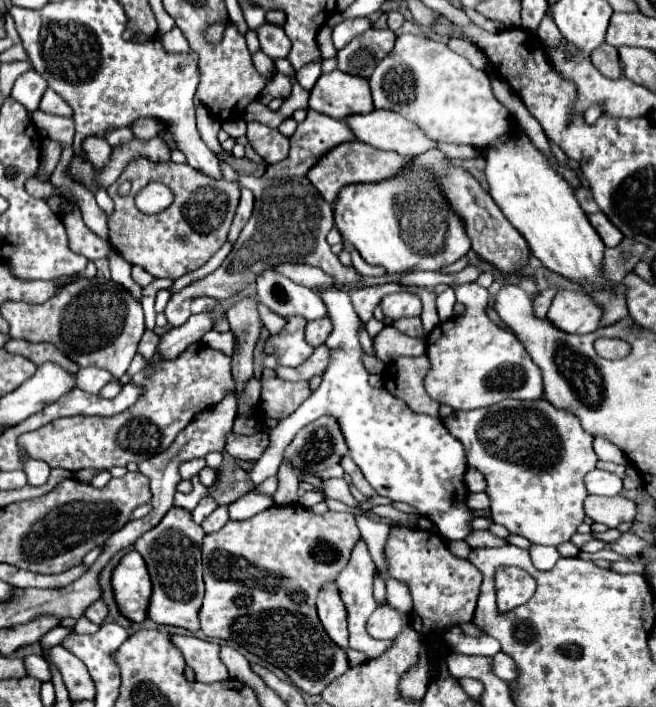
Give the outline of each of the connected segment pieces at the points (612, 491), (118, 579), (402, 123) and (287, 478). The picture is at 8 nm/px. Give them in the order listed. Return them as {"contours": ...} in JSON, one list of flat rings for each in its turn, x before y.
{"contours":[[[602,469,590,471,584,477,584,485,586,485,588,493,604,495,604,497,612,497,612,495,618,495,622,491,622,479,616,477,614,473,602,471]],[[130,551,122,557,120,565,112,573,112,587,116,603,124,617,136,623,148,619,152,581,146,563,138,551]],[[376,109,366,115,352,115,346,119,346,123,354,131,356,139,360,139,368,145,374,145,376,149,396,151,400,155,420,155,420,153,426,153,428,149,440,149,448,159,472,159,472,157,480,155,480,149,472,149,470,145,446,145,446,143,432,141,424,135,424,131,418,125,404,119,400,113,392,113,392,111,378,111]],[[286,461,280,465,280,471,278,471,278,479,280,479,280,485,278,485,278,491,274,493,274,501,278,505,284,505,284,503,296,503,298,501,298,477,296,477,296,471,292,469,292,465,288,465]]]}

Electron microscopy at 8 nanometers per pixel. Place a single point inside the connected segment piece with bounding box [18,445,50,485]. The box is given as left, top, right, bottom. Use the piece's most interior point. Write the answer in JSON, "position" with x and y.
{"position":[37,472]}

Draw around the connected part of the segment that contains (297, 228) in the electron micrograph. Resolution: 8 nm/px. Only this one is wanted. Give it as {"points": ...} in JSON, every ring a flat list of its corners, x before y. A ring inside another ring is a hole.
{"points":[[240,177,240,185,248,187,254,193,252,217,242,229,230,255,214,273,206,275,200,281,190,283,188,287,180,289,170,297,164,315,168,319,168,325,172,327,180,327,188,321,188,317,192,315,190,313,192,299,203,295,220,301,230,299,232,295,244,291,258,277,258,273,282,263,306,263,320,267,322,271,334,277,336,285,356,283,360,279,354,267,344,267,340,259,330,251,326,235,334,227,332,205,324,201,324,197,320,197,318,189,308,181,308,177,296,177,296,179]]}

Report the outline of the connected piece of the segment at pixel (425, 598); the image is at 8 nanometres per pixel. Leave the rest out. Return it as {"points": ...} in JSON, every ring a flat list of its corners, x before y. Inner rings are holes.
{"points":[[392,527,384,545,384,555,388,561,388,571,378,575,396,577,396,581,404,581,414,599,414,613,422,619,422,633,434,637,436,631,448,625,462,625,472,621,482,573,468,561,450,553,446,541,440,533,426,529,408,529,408,527]]}

